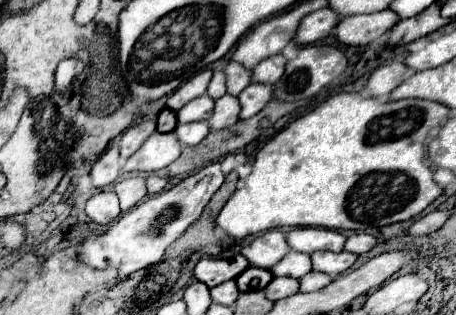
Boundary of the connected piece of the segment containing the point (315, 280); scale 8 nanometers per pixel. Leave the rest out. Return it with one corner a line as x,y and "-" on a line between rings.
309,272
305,274
299,282
301,282
301,290
299,292
317,292
321,288
325,288
329,282
333,282
335,276
329,276
329,274
321,274
321,272

